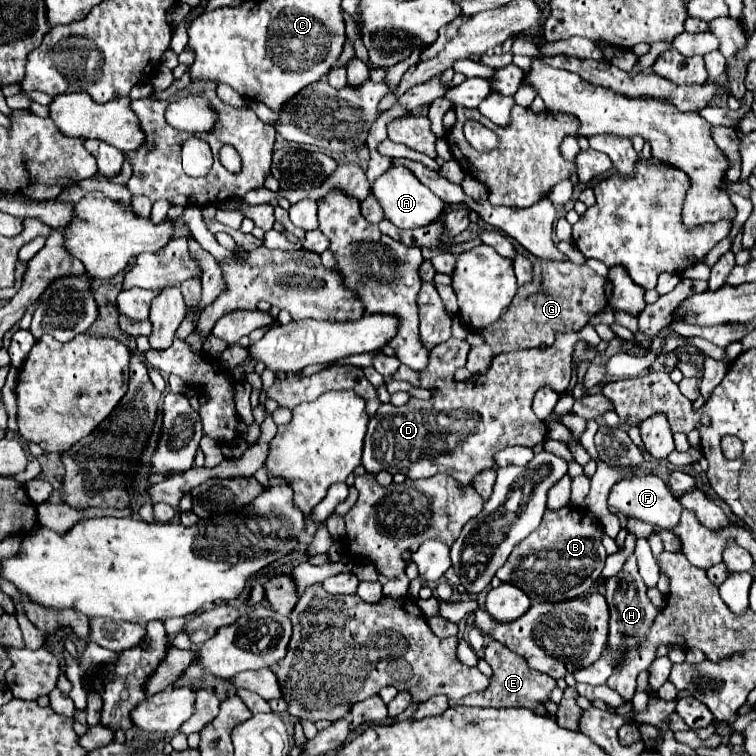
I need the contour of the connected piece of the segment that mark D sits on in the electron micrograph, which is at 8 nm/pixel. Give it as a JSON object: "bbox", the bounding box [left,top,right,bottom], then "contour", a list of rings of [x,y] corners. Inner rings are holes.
{"bbox":[363,326,601,486],"contour":[[[585,326],[579,332],[559,332],[555,334],[555,342],[553,346],[549,346],[547,350],[537,350],[537,348],[529,348],[529,350],[513,350],[513,352],[503,352],[499,356],[493,358],[489,370],[485,374],[474,375],[465,382],[455,382],[453,380],[453,372],[461,366],[465,366],[467,360],[467,352],[469,352],[469,344],[465,340],[457,340],[451,338],[443,344],[437,344],[431,350],[431,360],[429,366],[423,372],[411,372],[411,368],[401,366],[399,372],[395,372],[397,380],[407,380],[411,384],[421,384],[421,388],[439,388],[439,392],[435,396],[431,396],[429,402],[409,402],[405,406],[381,406],[379,412],[369,420],[369,430],[365,436],[365,446],[363,446],[363,466],[367,472],[379,472],[379,470],[389,470],[393,472],[401,472],[407,478],[431,478],[437,472],[439,474],[447,474],[451,478],[455,478],[461,486],[469,486],[471,480],[483,472],[493,468],[493,454],[499,452],[499,448],[505,446],[529,446],[533,448],[535,444],[539,444],[541,440],[545,440],[547,436],[547,426],[545,422],[541,422],[535,414],[533,414],[533,396],[539,388],[543,386],[553,386],[555,390],[565,390],[569,386],[571,380],[571,356],[575,350],[575,344],[579,340],[587,340],[593,346],[597,346],[601,342],[599,334],[595,332],[595,328]],[[435,412],[437,416],[437,424],[441,430],[441,436],[447,440],[447,444],[435,444]]]}

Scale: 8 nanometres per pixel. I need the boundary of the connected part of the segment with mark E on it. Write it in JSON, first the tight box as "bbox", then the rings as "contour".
{"bbox":[449,640,557,716],"contour":[[[491,640],[487,648],[483,648],[485,654],[483,658],[487,664],[493,668],[491,684],[485,692],[479,694],[467,694],[461,700],[449,700],[451,706],[495,706],[495,708],[505,708],[505,706],[519,706],[519,708],[529,708],[533,712],[539,712],[539,716],[549,716],[545,710],[545,700],[549,700],[551,690],[557,686],[557,682],[541,672],[535,672],[527,666],[523,656],[511,652],[505,644],[499,644],[497,640]]]}

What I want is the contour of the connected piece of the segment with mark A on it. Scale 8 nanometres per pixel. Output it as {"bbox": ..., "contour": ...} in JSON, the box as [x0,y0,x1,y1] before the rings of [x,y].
{"bbox":[371,164,447,228],"contour":[[[395,164],[387,172],[383,172],[373,182],[371,194],[381,204],[385,218],[389,222],[393,222],[397,228],[417,228],[417,226],[429,224],[431,220],[435,220],[435,216],[439,216],[447,208],[447,202],[443,202],[439,196],[435,196],[425,184],[421,184],[417,180],[417,176],[413,172],[409,172],[401,164]]]}

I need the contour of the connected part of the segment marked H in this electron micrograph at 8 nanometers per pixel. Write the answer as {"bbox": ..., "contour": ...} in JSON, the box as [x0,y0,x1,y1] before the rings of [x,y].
{"bbox":[605,554,659,662],"contour":[[[633,554],[627,558],[623,570],[617,576],[609,578],[605,582],[605,586],[607,586],[605,598],[607,598],[607,604],[609,604],[609,612],[611,612],[607,648],[609,648],[609,652],[615,652],[619,662],[623,662],[623,660],[627,660],[629,652],[637,650],[645,642],[647,632],[651,630],[651,626],[655,622],[655,616],[659,614],[659,608],[647,598],[647,586],[639,576],[637,562],[635,562]]]}

